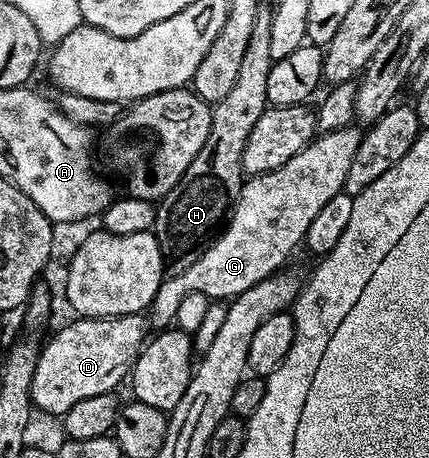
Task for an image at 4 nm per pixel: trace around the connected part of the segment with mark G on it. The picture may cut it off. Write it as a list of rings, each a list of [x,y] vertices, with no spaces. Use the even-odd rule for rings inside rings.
[[[351,125],[339,131],[328,131],[311,139],[308,146],[300,149],[280,169],[272,169],[263,175],[251,175],[243,182],[242,196],[234,207],[230,223],[222,230],[222,236],[201,255],[192,265],[179,270],[171,277],[163,278],[158,292],[148,308],[148,319],[155,328],[166,329],[174,323],[176,309],[180,309],[180,301],[188,293],[204,293],[211,300],[229,301],[240,293],[252,289],[260,281],[270,275],[281,272],[286,258],[305,240],[308,227],[315,220],[320,209],[344,191],[348,169],[352,166],[352,157],[356,157],[356,149],[362,141],[363,132]]]

